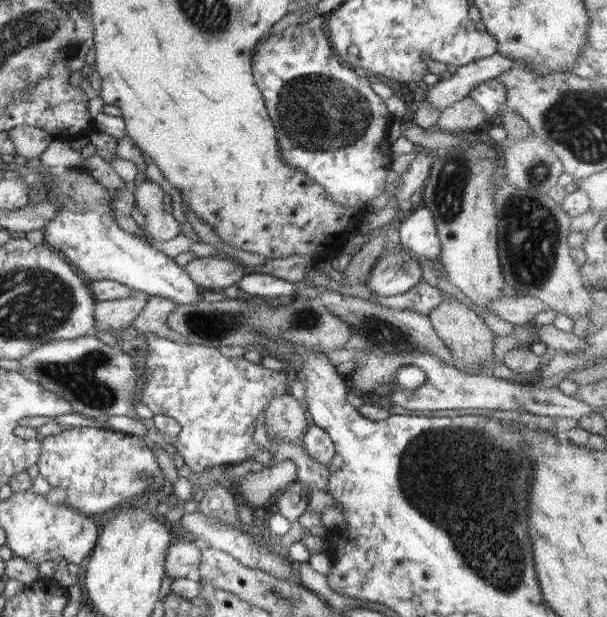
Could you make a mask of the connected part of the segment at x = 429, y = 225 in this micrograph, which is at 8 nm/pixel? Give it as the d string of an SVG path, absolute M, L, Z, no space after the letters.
M419 206L404 222L398 223L401 245L412 254L438 262L441 242L432 211Z

